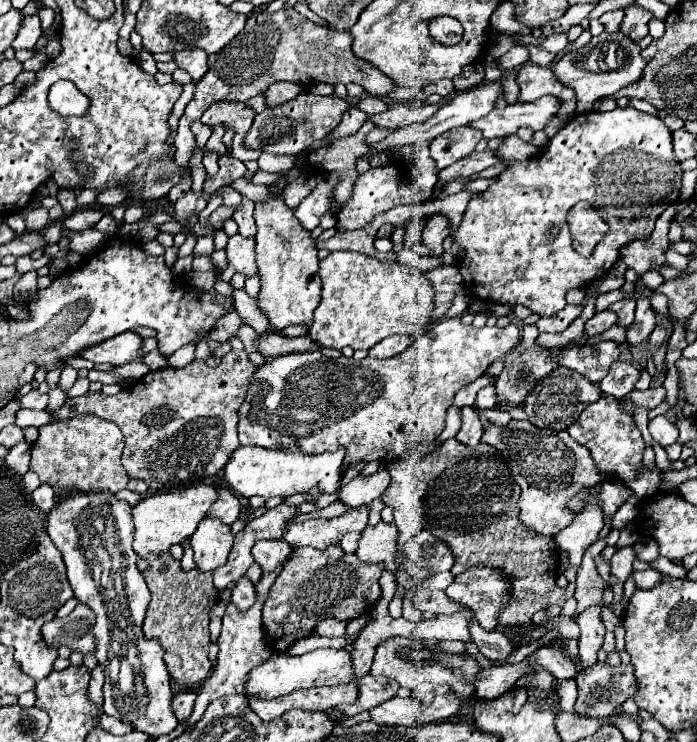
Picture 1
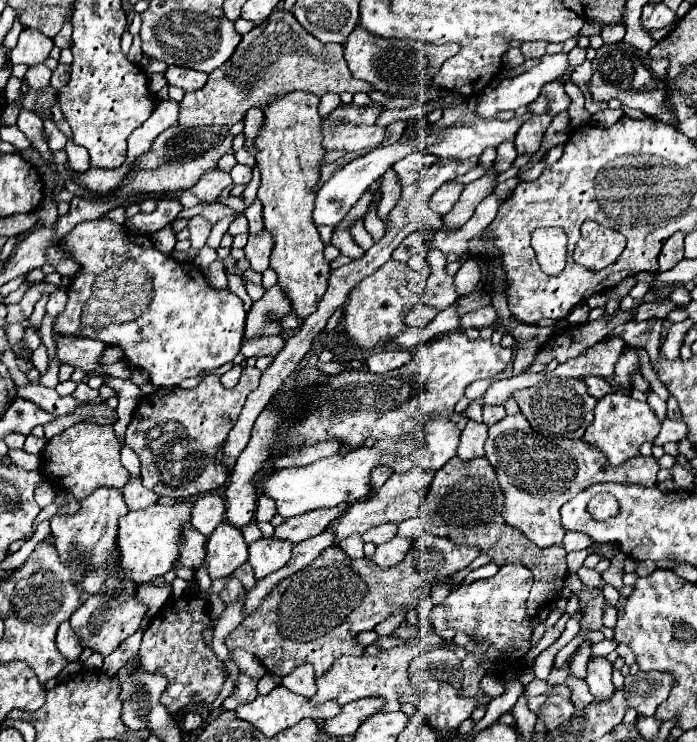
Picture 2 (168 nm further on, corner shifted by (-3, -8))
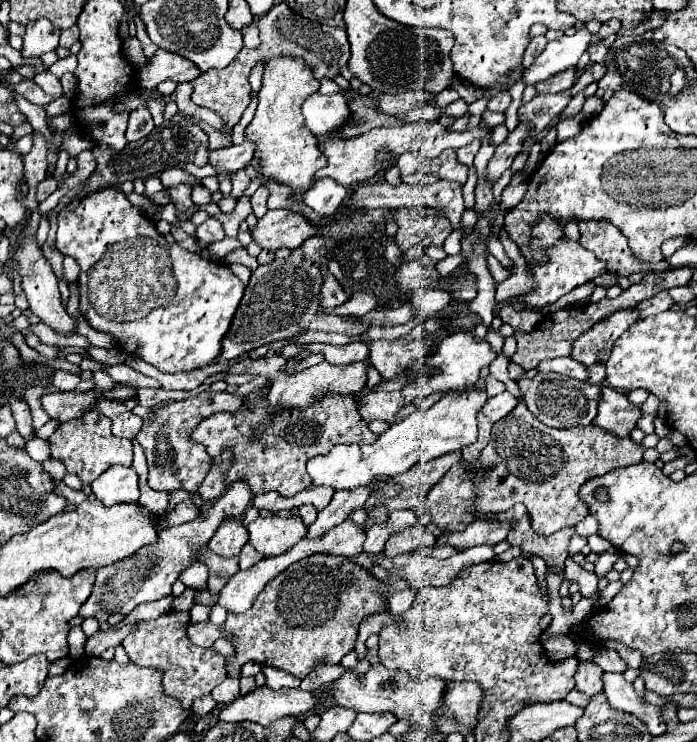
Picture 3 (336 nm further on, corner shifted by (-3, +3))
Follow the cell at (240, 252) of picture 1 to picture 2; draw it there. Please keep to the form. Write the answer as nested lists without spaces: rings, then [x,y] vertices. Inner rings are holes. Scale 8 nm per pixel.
[[[261,230],[259,234],[251,234],[245,246],[245,256],[251,262],[251,268],[257,272],[267,270],[271,250],[273,250],[273,238],[265,230]]]

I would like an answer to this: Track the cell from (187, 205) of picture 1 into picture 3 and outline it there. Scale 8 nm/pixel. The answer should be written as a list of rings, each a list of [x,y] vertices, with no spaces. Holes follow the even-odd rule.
[[[245,139],[241,145],[209,151],[209,165],[223,167],[233,173],[233,171],[243,169],[243,165],[247,165],[253,159],[253,151],[255,151],[255,145],[249,139]]]

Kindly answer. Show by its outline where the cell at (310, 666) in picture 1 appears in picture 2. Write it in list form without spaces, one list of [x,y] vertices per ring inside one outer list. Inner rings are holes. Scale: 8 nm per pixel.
[[[413,638],[409,642],[401,642],[395,648],[381,650],[377,656],[369,656],[369,654],[343,656],[337,660],[337,664],[333,664],[333,668],[323,678],[317,678],[317,694],[311,698],[311,702],[317,704],[317,702],[335,700],[337,704],[345,706],[345,704],[359,700],[359,698],[383,698],[385,704],[381,706],[381,712],[399,710],[401,708],[401,702],[399,702],[401,694],[419,694],[407,678],[407,660],[417,658],[425,650],[427,650],[427,640]]]

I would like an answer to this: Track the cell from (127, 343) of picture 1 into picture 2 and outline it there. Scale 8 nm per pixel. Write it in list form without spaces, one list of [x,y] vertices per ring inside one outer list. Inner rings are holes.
[[[53,332],[53,340],[57,346],[57,358],[65,364],[71,364],[75,368],[83,368],[85,372],[91,372],[99,368],[99,356],[105,350],[105,344],[93,338],[83,336],[63,336]]]

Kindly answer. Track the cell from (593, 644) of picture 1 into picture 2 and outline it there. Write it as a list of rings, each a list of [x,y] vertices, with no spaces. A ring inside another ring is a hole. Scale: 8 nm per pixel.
[[[595,658],[589,662],[585,682],[597,700],[609,700],[613,696],[615,686],[611,682],[611,672],[613,668],[605,658]]]

